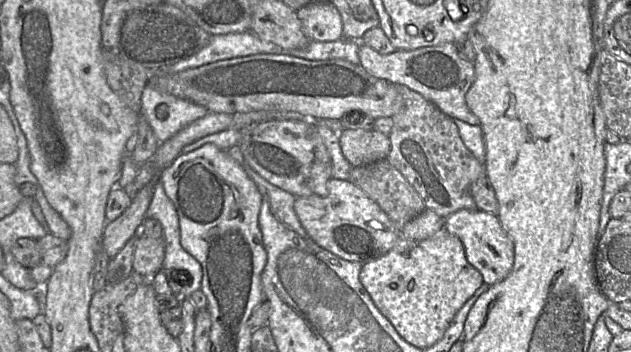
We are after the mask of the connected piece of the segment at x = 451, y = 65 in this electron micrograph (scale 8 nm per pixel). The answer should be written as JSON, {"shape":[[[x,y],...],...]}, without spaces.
{"shape":[[[358,42],[358,54],[360,65],[370,75],[392,84],[407,86],[452,119],[458,119],[470,125],[479,125],[479,119],[466,103],[466,94],[475,79],[474,63],[460,57],[455,44],[445,43],[410,51],[395,50],[391,54],[381,55],[371,47]]]}

